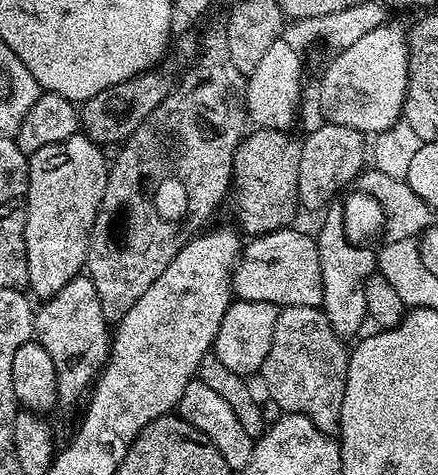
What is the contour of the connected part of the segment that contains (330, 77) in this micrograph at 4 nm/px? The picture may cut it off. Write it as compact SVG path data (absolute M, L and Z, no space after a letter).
M385 22L380 27L367 32L351 46L341 49L327 66L318 86L318 104L322 118L329 124L352 126L357 132L376 136L390 130L402 116L406 101L408 62L405 27Z

